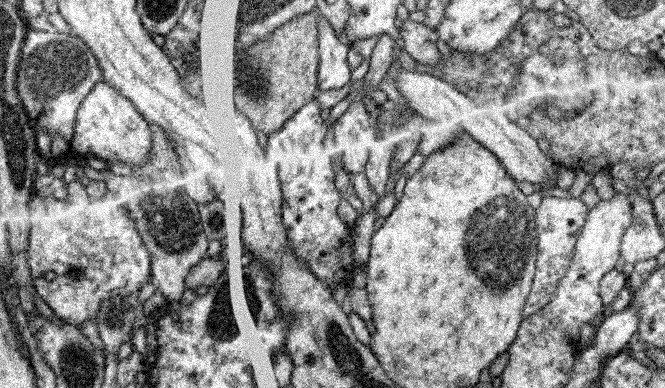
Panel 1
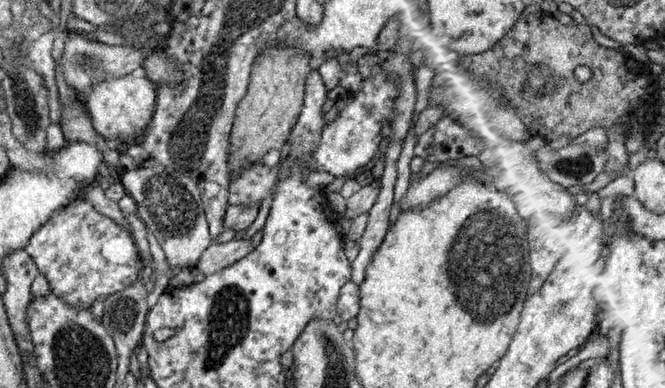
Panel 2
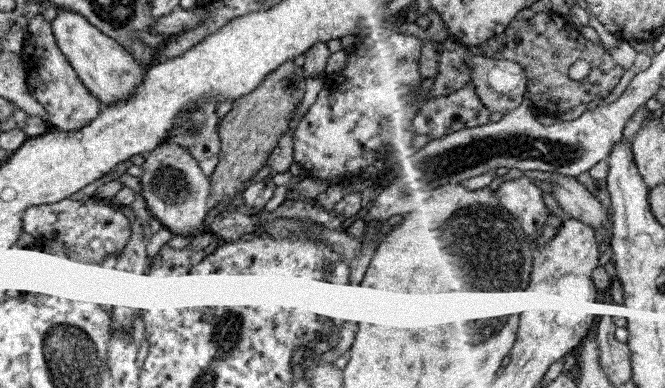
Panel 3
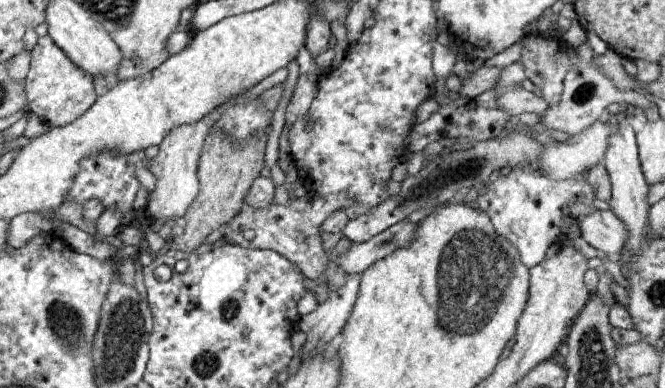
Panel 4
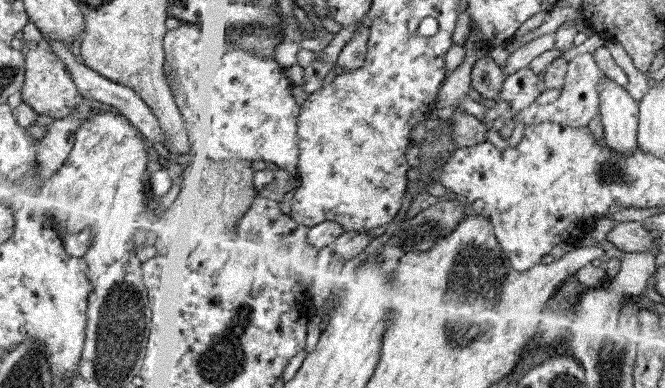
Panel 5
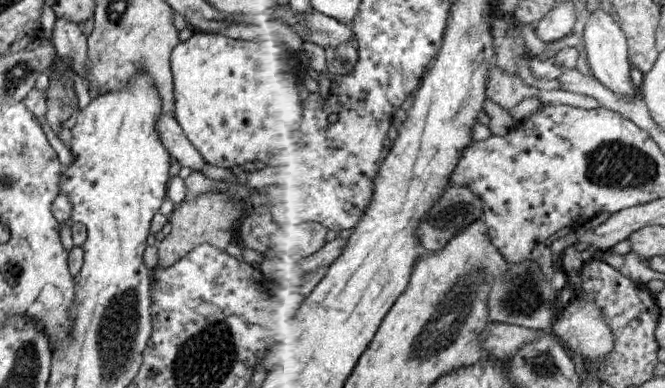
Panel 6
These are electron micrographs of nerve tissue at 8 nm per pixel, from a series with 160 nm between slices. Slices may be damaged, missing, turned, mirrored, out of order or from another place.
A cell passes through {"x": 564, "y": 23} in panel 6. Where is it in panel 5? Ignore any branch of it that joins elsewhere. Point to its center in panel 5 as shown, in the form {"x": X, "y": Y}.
{"x": 520, "y": 59}

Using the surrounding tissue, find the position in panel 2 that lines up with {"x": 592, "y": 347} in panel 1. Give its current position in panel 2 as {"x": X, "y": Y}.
{"x": 579, "y": 353}

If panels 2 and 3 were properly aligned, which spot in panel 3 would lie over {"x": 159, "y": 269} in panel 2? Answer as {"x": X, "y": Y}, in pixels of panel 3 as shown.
{"x": 158, "y": 253}

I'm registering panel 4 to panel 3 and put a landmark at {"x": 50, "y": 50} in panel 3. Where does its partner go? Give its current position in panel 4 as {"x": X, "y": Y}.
{"x": 52, "y": 57}

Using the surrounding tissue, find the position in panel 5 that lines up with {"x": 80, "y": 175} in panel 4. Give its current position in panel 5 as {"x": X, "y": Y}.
{"x": 72, "y": 173}

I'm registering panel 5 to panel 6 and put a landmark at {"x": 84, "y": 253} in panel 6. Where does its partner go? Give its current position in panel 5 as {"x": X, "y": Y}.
{"x": 79, "y": 248}

